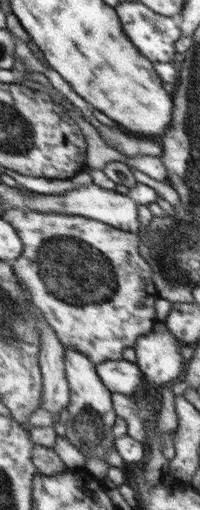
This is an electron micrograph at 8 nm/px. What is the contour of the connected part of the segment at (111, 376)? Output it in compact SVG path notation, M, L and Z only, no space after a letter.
M107 361L96 367L101 382L111 393L132 397L143 387L143 373L129 361Z

